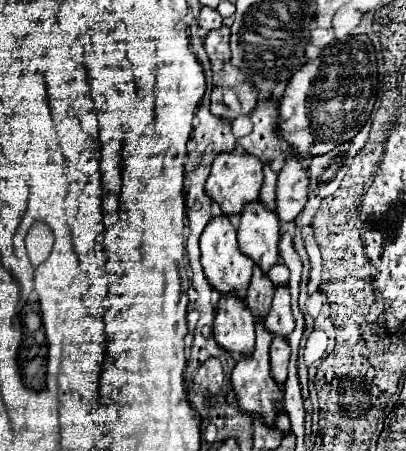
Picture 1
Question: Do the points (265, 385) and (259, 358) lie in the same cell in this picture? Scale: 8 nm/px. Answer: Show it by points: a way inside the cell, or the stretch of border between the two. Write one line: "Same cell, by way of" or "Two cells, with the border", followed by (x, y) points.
Same cell, by way of (262, 374)

